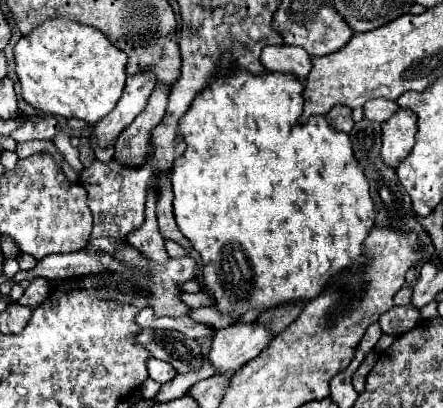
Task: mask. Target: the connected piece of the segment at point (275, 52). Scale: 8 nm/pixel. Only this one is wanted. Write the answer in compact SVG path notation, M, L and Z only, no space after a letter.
M268 45L264 47L260 61L268 71L292 73L298 79L304 79L312 69L310 55L304 49L292 47L292 45L276 45L276 47Z

